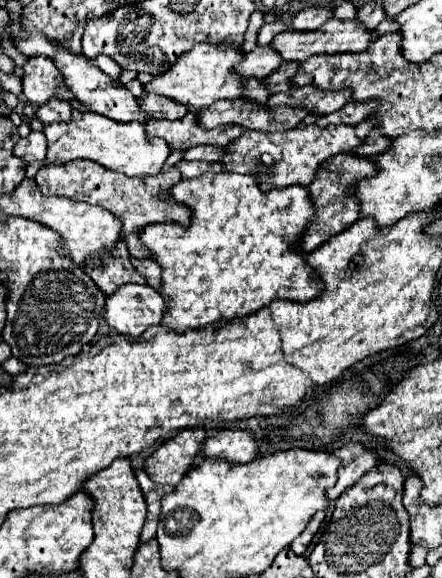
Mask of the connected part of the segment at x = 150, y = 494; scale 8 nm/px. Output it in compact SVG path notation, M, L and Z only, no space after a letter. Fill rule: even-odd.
M140 469L136 473L138 481L140 481L140 489L144 493L144 499L146 499L146 505L148 505L148 517L146 517L146 525L142 529L142 541L150 541L154 535L156 535L156 525L158 525L158 515L160 515L160 509L162 509L162 497L172 493L174 489L170 485L158 485L154 483L148 473L144 469Z

